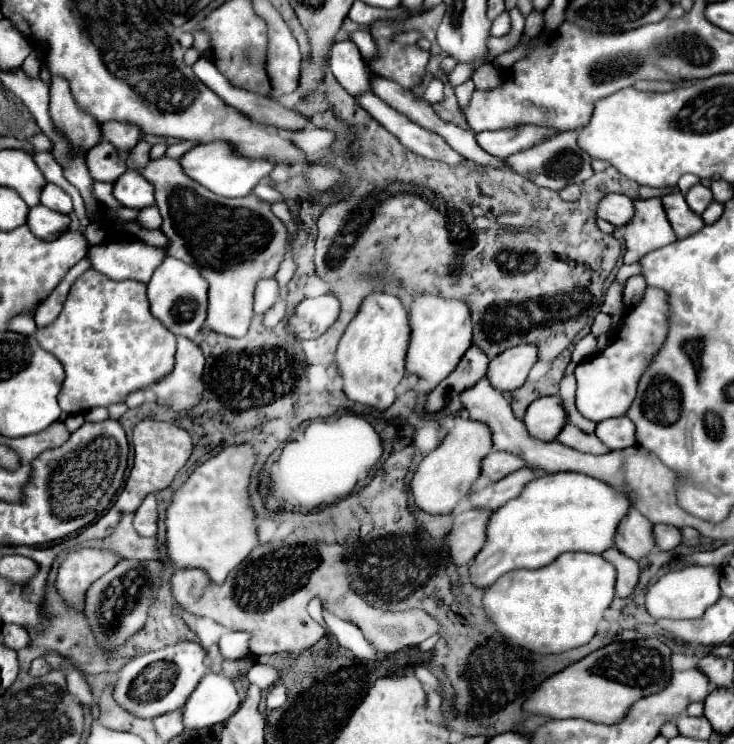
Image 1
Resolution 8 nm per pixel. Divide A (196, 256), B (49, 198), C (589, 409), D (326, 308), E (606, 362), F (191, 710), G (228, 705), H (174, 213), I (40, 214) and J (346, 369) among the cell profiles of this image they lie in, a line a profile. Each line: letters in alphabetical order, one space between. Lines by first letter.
A H
B
C E
D
F G
I
J

